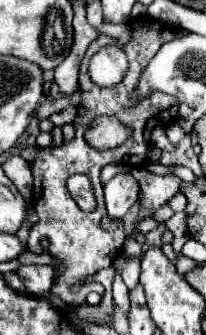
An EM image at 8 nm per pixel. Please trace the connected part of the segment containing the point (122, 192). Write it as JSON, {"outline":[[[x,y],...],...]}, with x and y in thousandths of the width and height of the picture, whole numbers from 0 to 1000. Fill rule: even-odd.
{"outline":[[[573,513],[534,543],[505,549],[524,645],[583,657],[660,609],[660,585],[670,585],[660,531],[621,513]]]}

